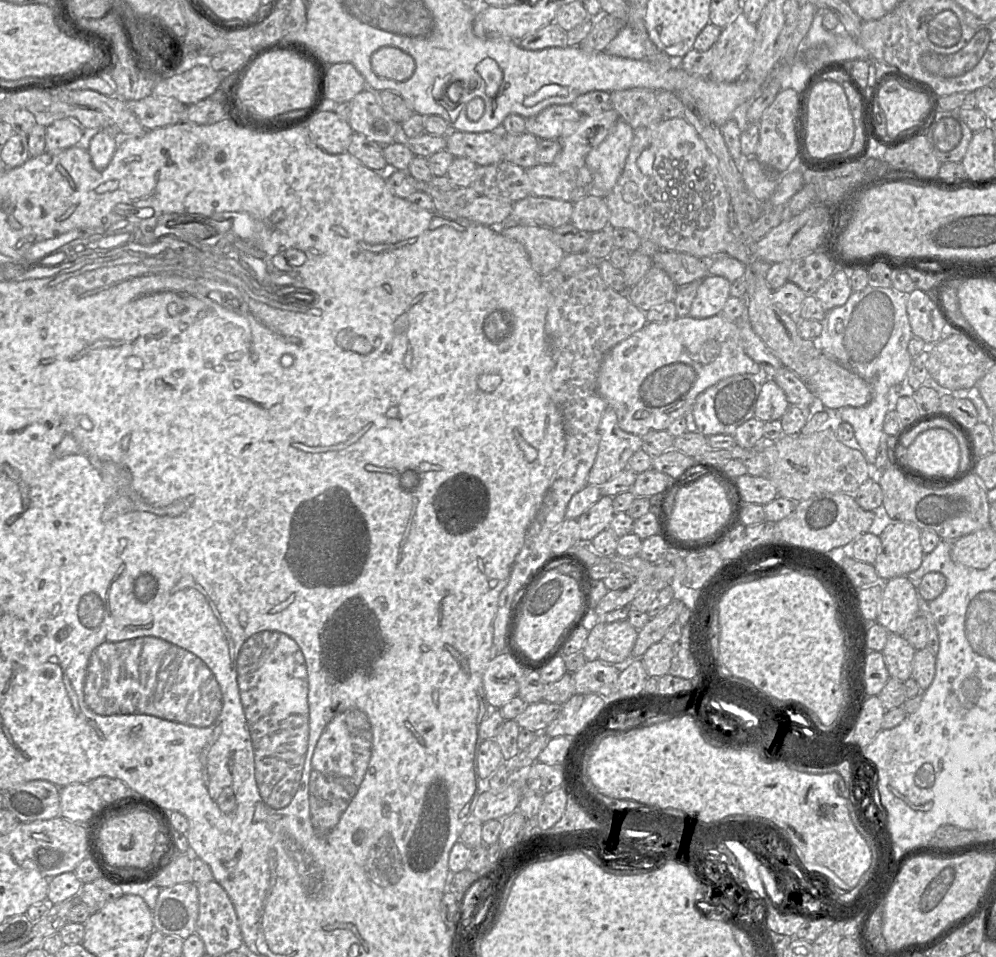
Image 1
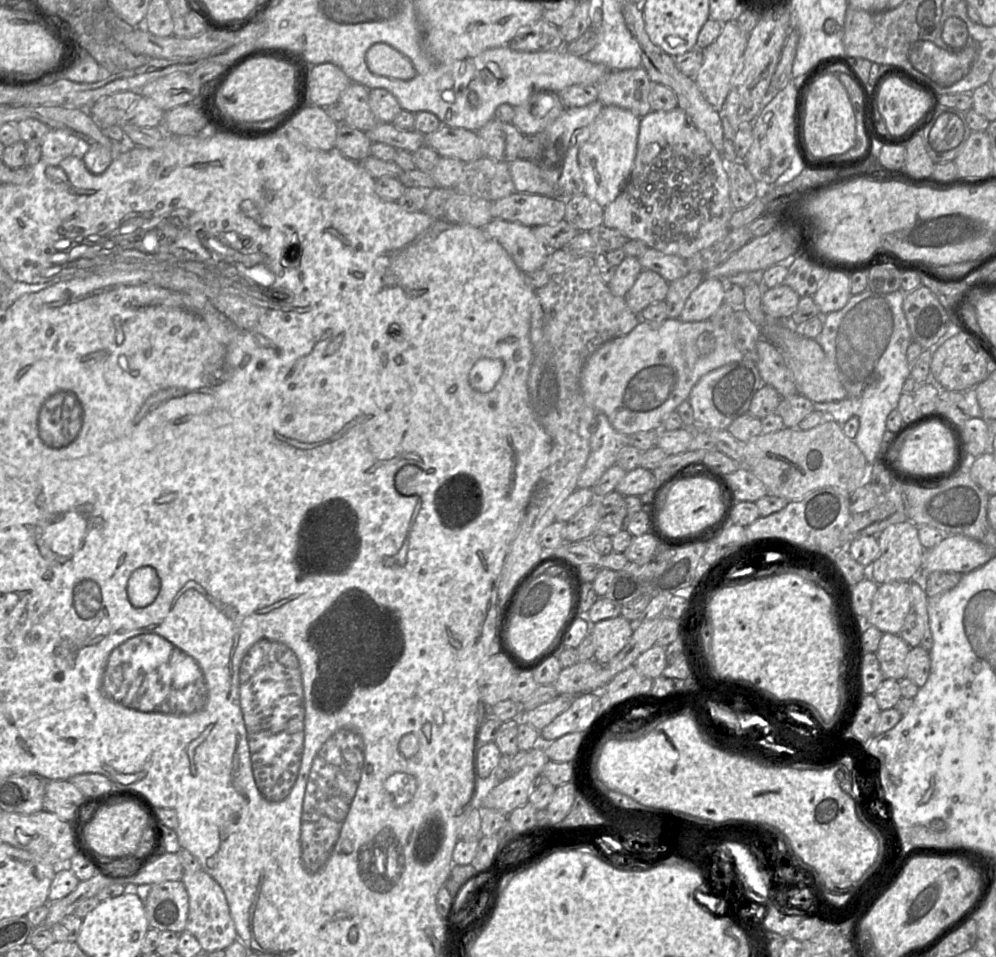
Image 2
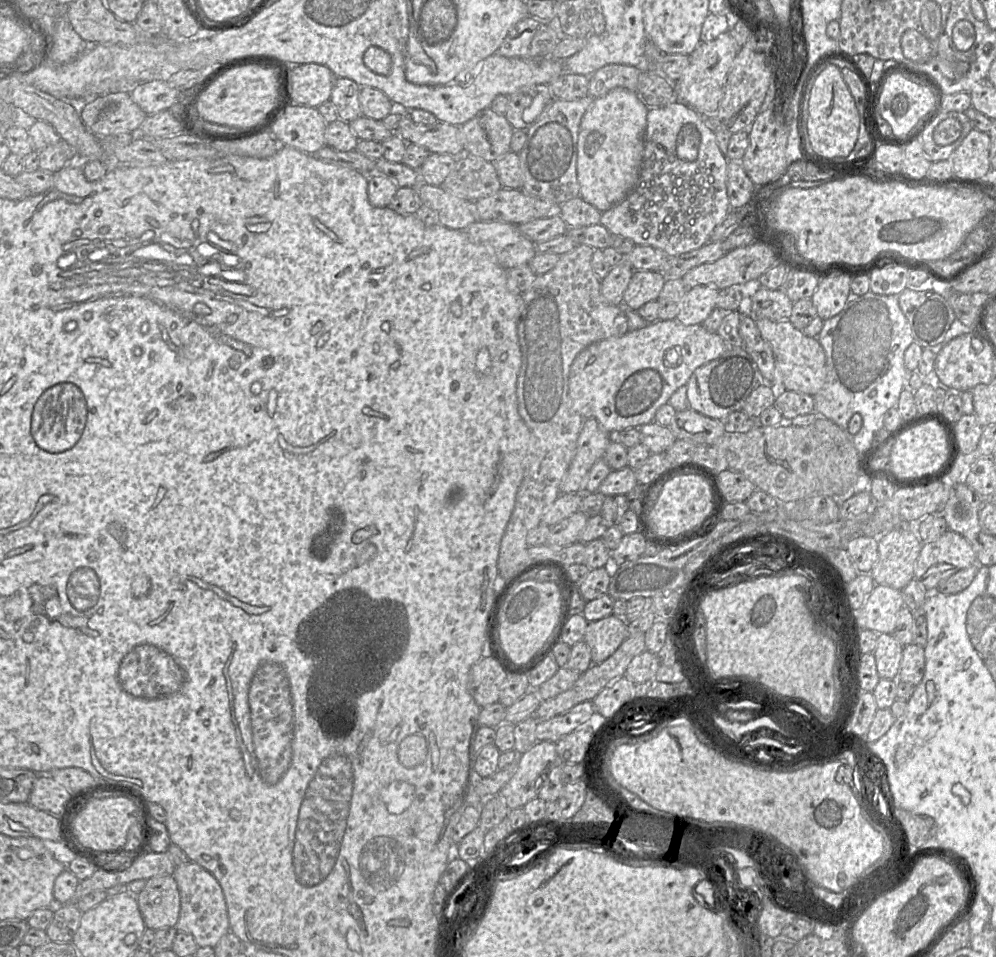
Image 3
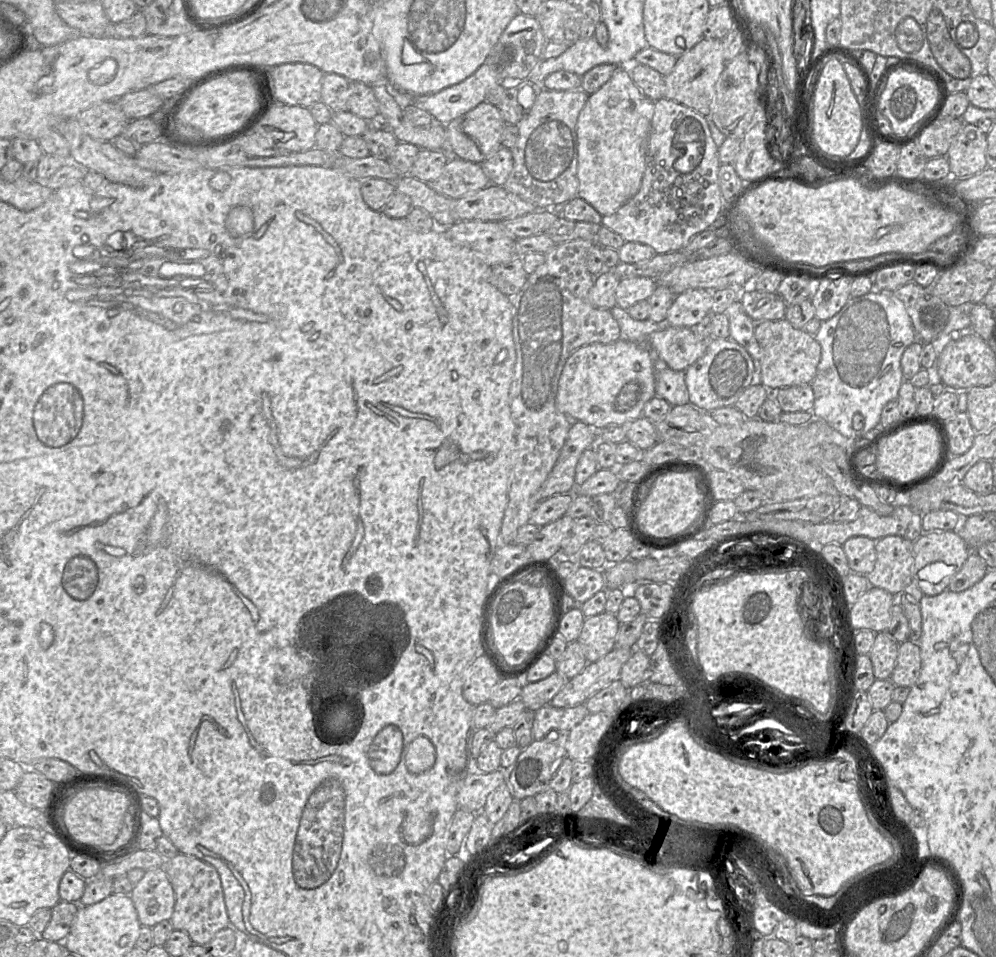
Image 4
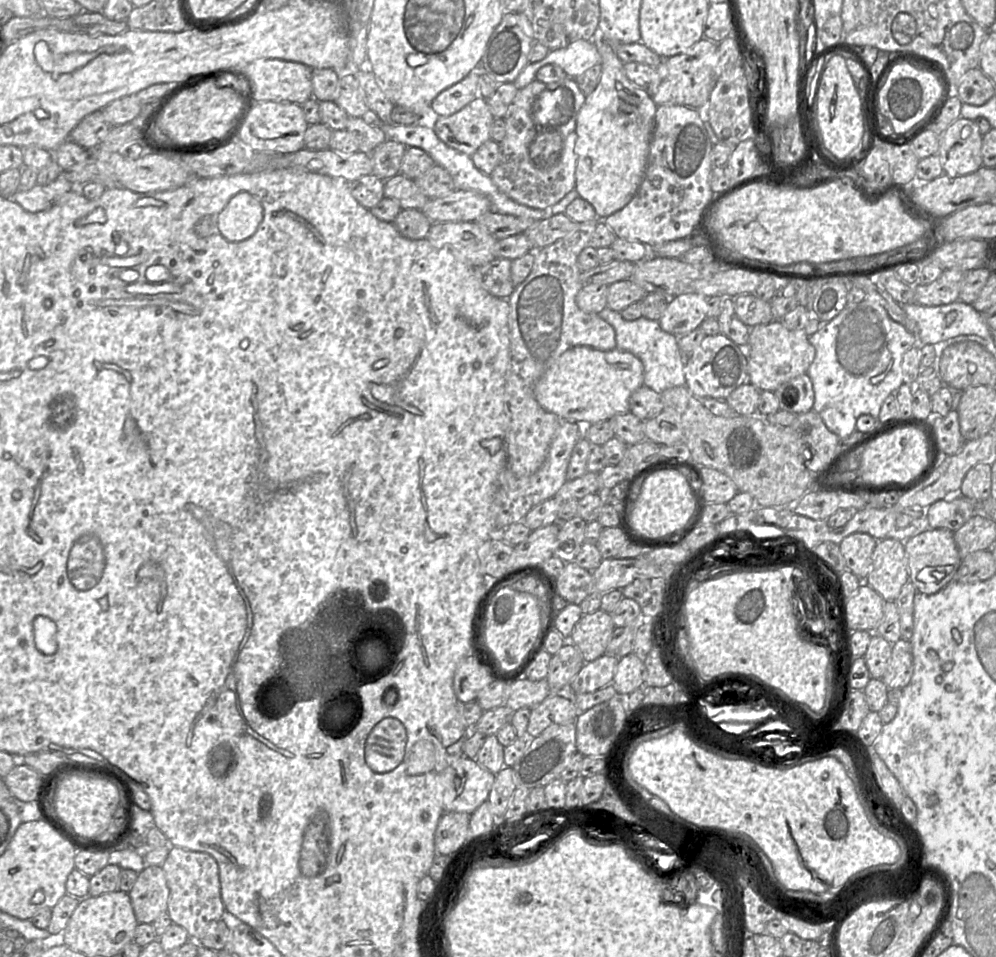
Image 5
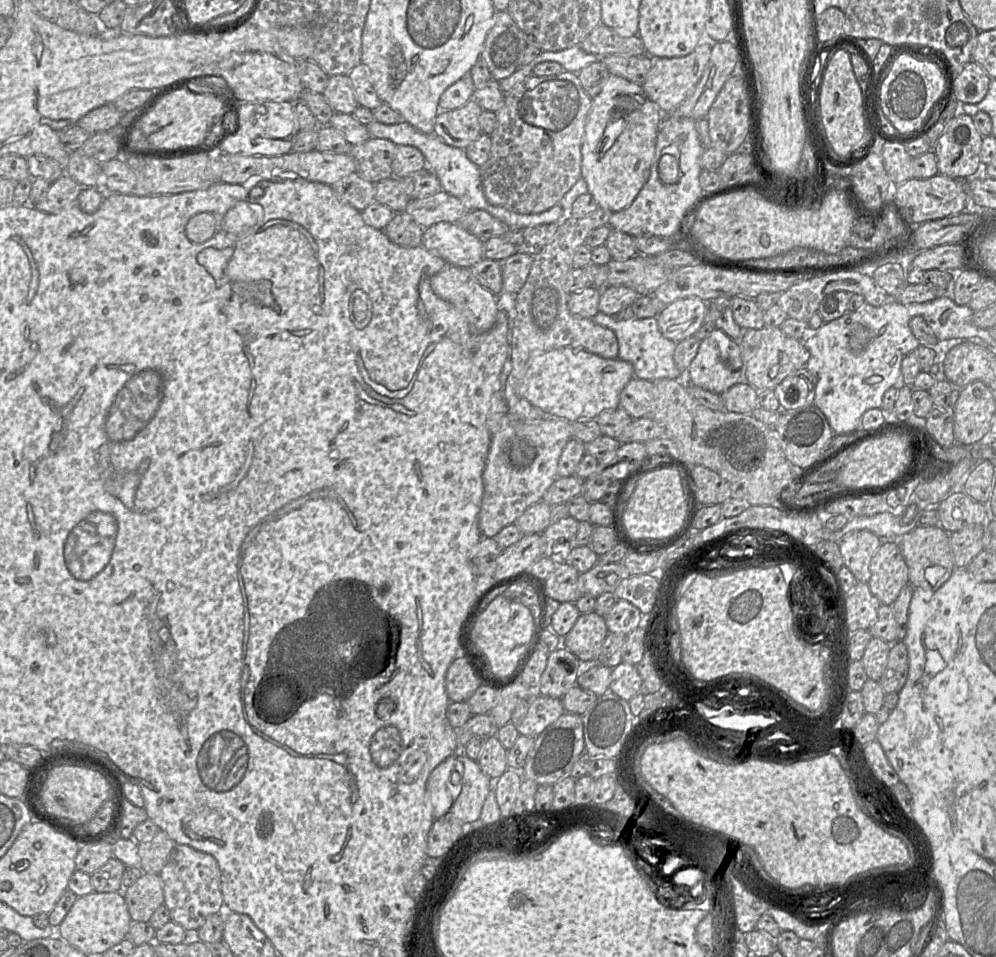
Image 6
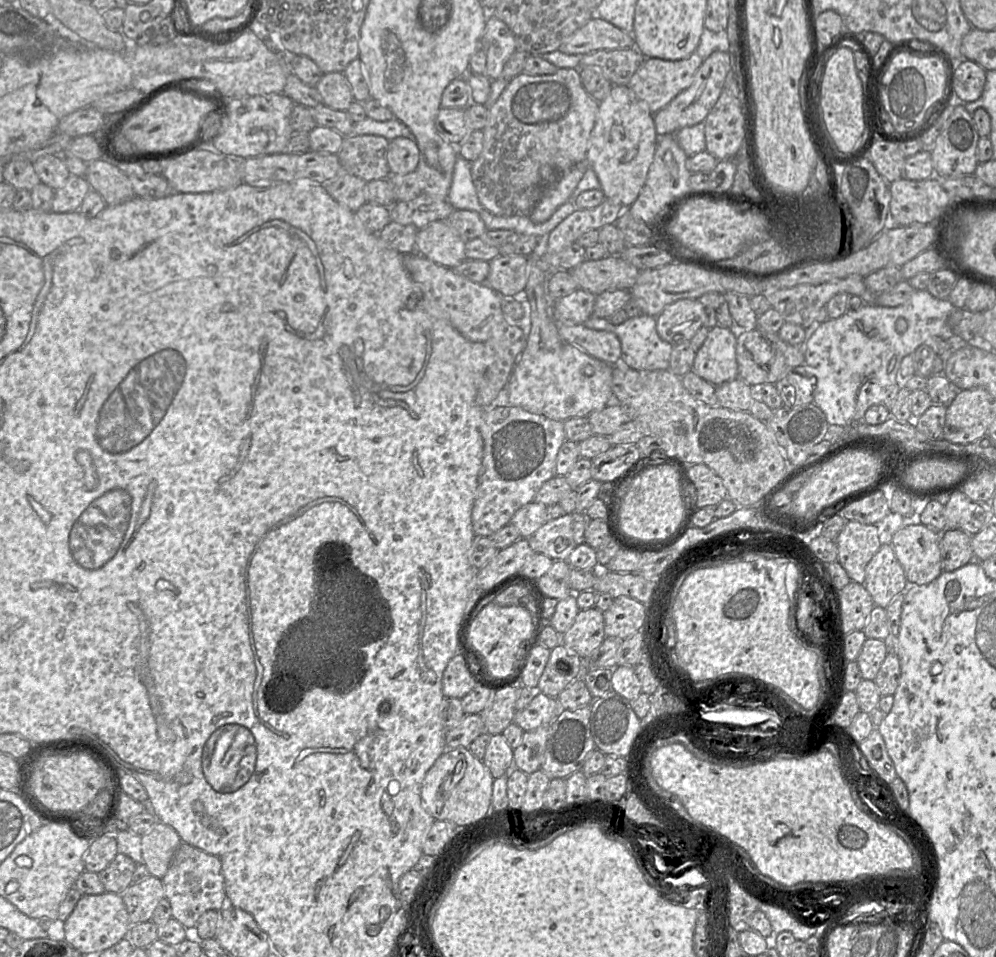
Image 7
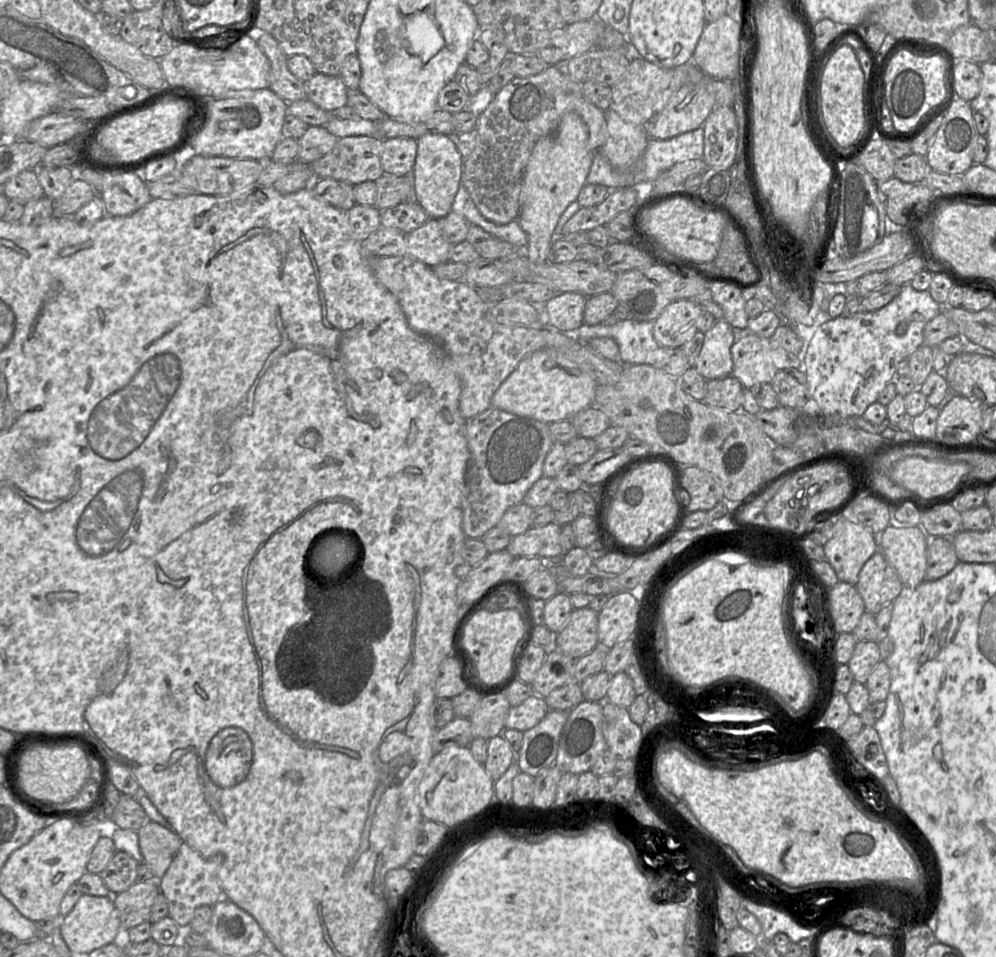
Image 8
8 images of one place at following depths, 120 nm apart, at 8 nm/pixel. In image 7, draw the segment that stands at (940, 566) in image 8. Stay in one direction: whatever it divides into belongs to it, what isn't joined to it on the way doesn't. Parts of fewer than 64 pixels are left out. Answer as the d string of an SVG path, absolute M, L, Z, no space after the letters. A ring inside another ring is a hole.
M947 528L939 533L943 571L954 571L974 560L970 534L956 528Z

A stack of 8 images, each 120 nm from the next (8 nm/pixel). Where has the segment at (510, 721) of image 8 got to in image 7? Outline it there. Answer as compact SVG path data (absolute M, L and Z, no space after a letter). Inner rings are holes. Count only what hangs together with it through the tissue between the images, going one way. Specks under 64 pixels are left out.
M536 690L535 697L523 710L516 711L513 723L524 732L541 726L549 726L560 714L561 706L557 698L552 698Z

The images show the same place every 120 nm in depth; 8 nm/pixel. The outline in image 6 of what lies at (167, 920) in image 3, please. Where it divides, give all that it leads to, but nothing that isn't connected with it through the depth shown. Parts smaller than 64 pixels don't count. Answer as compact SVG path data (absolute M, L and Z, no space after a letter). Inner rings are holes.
M143 873L131 886L122 890L133 922L148 922L153 913L164 904L164 888L156 873Z

